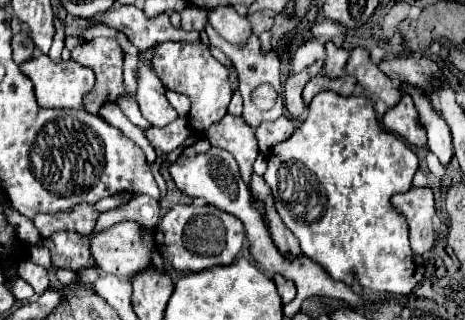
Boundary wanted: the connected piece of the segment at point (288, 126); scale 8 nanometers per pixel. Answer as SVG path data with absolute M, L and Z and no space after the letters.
M280 117L274 123L262 123L256 129L256 139L262 153L268 153L274 145L286 141L294 133L294 123L288 117Z

